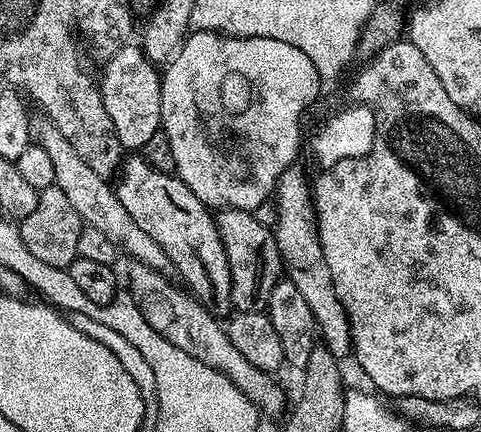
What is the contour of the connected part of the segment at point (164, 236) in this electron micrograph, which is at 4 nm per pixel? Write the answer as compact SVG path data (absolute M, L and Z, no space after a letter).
M132 154L118 172L115 188L117 198L131 219L163 247L173 269L185 280L184 288L214 315L228 314L231 303L231 271L227 251L223 251L217 222L209 207L197 199L194 192L174 174L159 172L147 164L144 156Z

